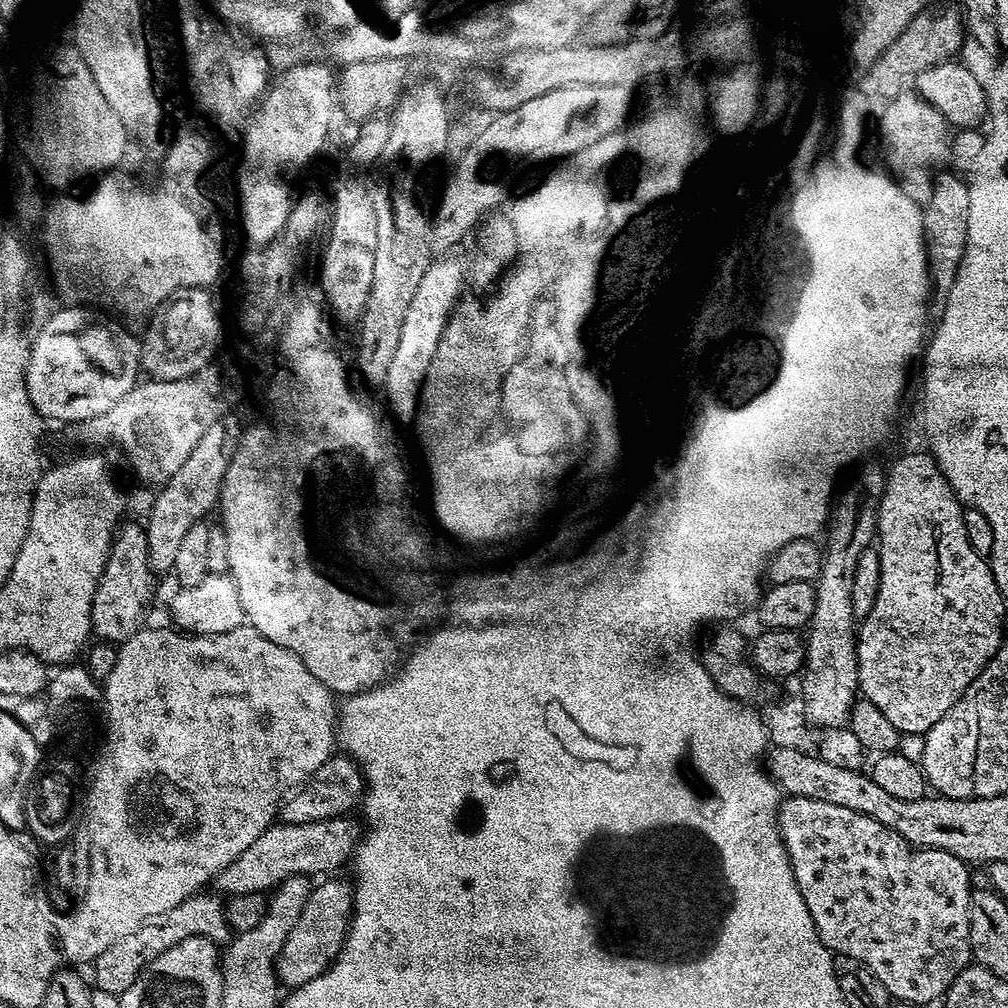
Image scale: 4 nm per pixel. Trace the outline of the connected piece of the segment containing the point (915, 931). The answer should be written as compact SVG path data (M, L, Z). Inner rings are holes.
M788 796L780 805L780 837L794 870L794 878L798 890L802 894L802 902L806 902L806 910L810 910L810 918L814 918L816 932L820 940L828 947L828 951L837 957L845 956L853 960L856 966L870 970L886 990L890 990L893 1000L905 1000L914 1006L928 1004L931 1000L939 1001L948 988L958 978L963 968L967 968L972 960L970 946L970 898L974 887L968 881L969 865L954 858L954 854L946 854L946 850L933 848L913 848L902 838L902 834L894 834L890 826L882 826L882 822L874 822L874 818L866 818L866 814L858 814L858 810L846 810L846 806L834 806L834 802L822 802L818 798L802 798Z

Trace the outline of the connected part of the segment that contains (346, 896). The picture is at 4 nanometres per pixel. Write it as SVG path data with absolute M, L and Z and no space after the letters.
M324 878L320 885L313 887L308 894L306 906L302 906L302 914L290 930L290 938L280 951L276 960L276 975L285 989L291 990L318 978L335 962L336 956L344 948L344 939L348 937L348 925L352 919L353 885L344 880Z

